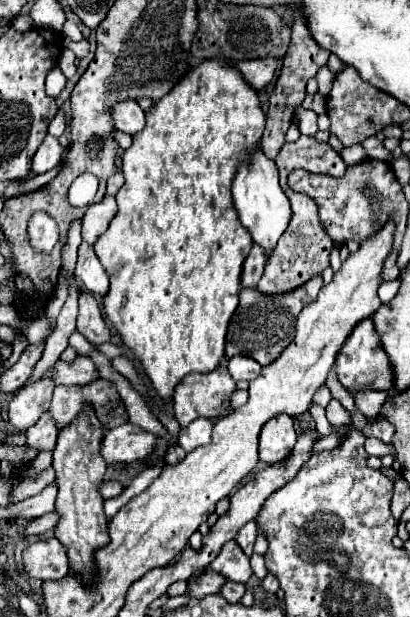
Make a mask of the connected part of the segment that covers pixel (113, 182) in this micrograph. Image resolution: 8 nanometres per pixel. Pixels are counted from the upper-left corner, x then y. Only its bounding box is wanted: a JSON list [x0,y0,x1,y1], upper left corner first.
[106,171,125,196]

